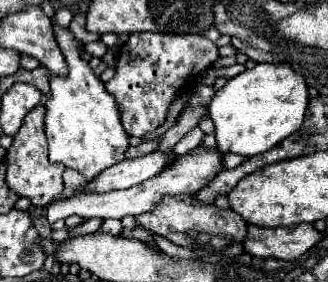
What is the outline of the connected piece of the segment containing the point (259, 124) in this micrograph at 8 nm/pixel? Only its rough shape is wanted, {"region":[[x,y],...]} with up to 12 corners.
{"region":[[260,63],[210,101],[222,153],[260,155],[296,133],[304,79]]}

